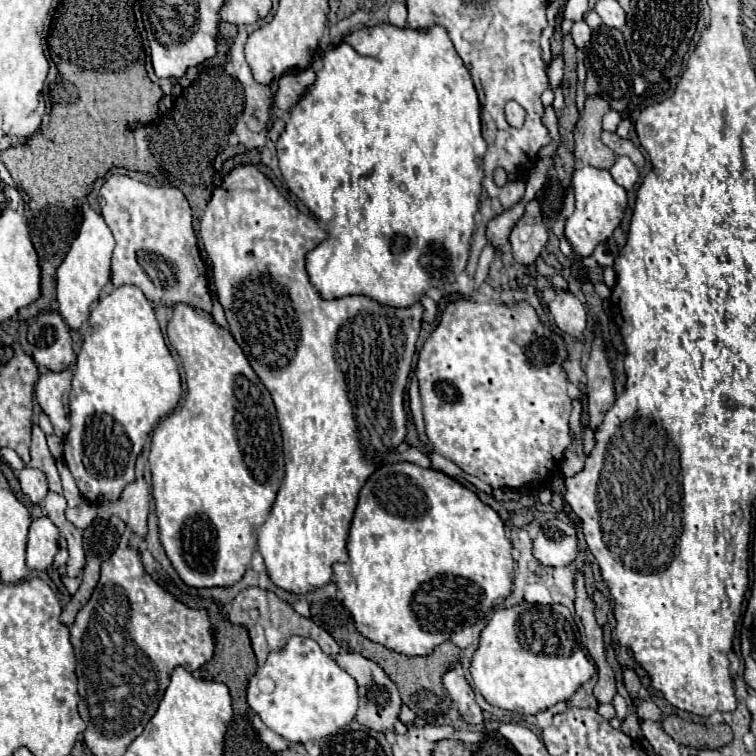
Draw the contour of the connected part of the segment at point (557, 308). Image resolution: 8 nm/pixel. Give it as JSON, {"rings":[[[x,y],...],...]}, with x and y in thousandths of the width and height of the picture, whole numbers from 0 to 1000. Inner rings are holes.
{"rings":[[[734,385],[734,396],[726,401],[726,411],[737,433],[761,448],[769,446],[776,430],[776,414],[771,401],[755,385]]]}

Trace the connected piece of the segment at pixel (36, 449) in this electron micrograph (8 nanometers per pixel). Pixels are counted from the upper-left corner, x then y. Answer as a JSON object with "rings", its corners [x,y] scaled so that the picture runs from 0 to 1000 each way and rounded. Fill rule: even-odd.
{"rings":[[[44,560],[41,607],[38,607],[36,618],[49,618],[49,620],[54,620],[54,623],[62,628],[65,647],[73,649],[73,652],[83,652],[83,647],[81,647],[81,631],[78,631],[75,618],[73,618],[73,607],[70,607],[70,602],[65,599],[62,586],[60,586],[60,573],[52,567],[49,560]]]}

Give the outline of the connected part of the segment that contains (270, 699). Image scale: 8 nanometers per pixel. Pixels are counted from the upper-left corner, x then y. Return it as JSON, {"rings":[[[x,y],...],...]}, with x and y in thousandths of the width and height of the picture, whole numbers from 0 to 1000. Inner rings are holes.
{"rings":[[[385,843],[374,858],[361,861],[351,880],[332,896],[327,930],[366,972],[385,983],[406,983],[443,972],[470,954],[475,917],[470,898],[454,888],[440,869],[427,864],[414,845]]]}

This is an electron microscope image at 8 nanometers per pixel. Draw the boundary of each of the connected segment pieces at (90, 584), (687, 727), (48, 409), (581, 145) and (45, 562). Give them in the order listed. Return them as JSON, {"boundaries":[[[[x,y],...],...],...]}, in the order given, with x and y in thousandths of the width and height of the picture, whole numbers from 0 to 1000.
{"boundaries":[[[[123,687],[123,692],[110,702],[110,724],[112,724],[112,734],[115,734],[115,747],[110,753],[110,769],[104,782],[94,790],[94,795],[86,800],[83,811],[81,811],[81,824],[83,827],[94,827],[102,808],[118,795],[128,769],[131,769],[131,750],[136,739],[144,739],[144,734],[149,731],[149,726],[155,724],[157,716],[157,705],[152,700],[152,694],[142,687]]],[[[885,946],[877,951],[877,964],[898,985],[909,985],[919,991],[951,991],[970,980],[970,967],[959,956],[935,962],[927,956],[901,954],[896,946]]],[[[86,488],[86,491],[57,491],[46,520],[49,520],[49,530],[54,536],[54,541],[65,549],[73,575],[83,578],[91,570],[91,517],[94,517],[94,499],[97,491]]],[[[776,128],[774,144],[761,165],[761,210],[771,218],[808,224],[813,202],[795,189],[795,157],[806,147],[806,136],[795,128]]],[[[65,684],[44,687],[36,713],[36,750],[41,755],[60,755],[70,745],[73,731],[78,729],[75,716],[78,700]]]]}

